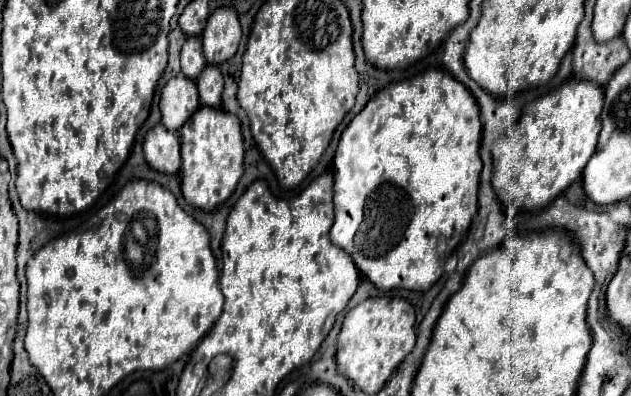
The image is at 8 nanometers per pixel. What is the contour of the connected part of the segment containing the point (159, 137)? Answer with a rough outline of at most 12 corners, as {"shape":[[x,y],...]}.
{"shape":[[155,125],[143,141],[147,163],[163,173],[181,167],[179,135]]}

